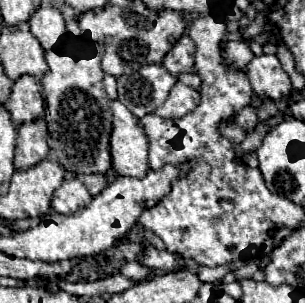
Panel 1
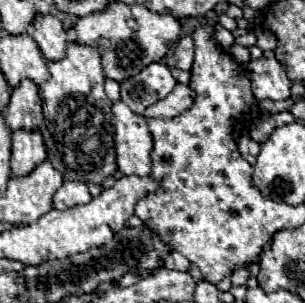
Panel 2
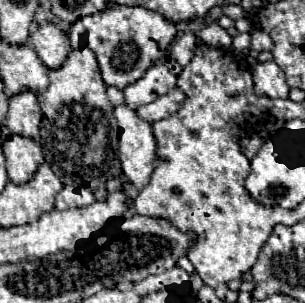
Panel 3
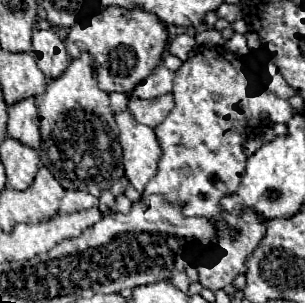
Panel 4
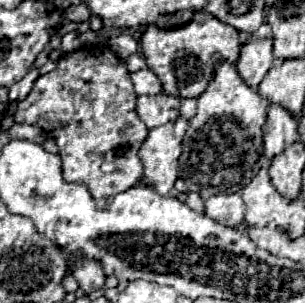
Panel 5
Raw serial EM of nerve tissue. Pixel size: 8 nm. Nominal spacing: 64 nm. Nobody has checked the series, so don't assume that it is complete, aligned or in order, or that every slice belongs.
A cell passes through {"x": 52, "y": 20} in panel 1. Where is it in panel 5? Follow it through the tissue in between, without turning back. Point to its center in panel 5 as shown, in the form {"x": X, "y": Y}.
{"x": 255, "y": 58}

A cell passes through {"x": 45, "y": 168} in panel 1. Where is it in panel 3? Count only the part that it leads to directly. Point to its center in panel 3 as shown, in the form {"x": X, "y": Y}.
{"x": 20, "y": 204}

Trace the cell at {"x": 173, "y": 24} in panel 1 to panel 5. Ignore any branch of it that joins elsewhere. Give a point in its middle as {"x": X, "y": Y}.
{"x": 183, "y": 57}

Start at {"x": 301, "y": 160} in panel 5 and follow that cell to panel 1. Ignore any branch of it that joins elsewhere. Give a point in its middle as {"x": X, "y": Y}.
{"x": 33, "y": 149}

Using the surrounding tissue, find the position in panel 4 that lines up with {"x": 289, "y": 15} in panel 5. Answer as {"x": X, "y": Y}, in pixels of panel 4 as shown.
{"x": 15, "y": 15}

